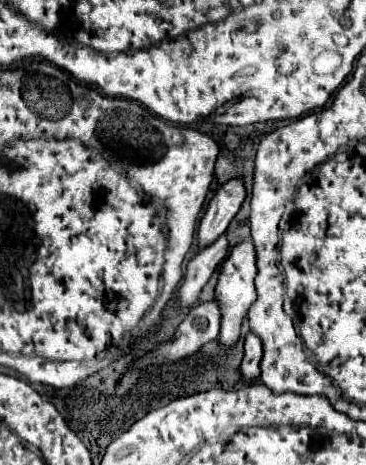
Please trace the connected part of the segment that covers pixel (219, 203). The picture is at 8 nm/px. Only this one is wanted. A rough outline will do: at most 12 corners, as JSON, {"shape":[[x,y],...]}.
{"shape":[[226,182],[200,220],[198,250],[216,242],[244,202],[244,184]]}

